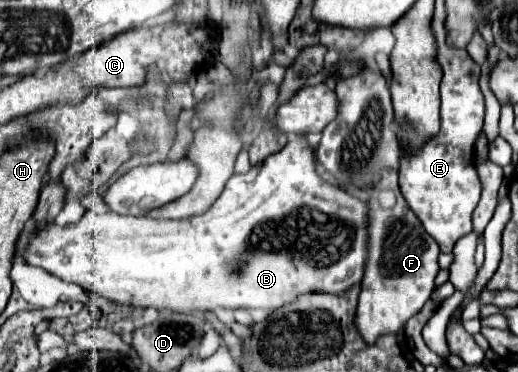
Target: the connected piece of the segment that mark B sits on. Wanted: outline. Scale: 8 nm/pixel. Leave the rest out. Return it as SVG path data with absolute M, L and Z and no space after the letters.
M299 138L299 140L291 140L285 146L283 152L273 154L271 158L267 158L267 162L261 162L259 166L251 166L251 170L247 174L235 174L233 178L229 178L221 196L201 216L179 220L179 222L163 222L163 220L153 220L153 218L147 218L147 216L135 218L135 216L119 216L115 212L95 214L93 210L89 210L89 212L85 212L81 222L75 224L75 226L61 228L57 224L51 224L51 226L37 230L37 232L31 232L29 242L27 242L25 250L21 252L21 258L27 264L41 266L47 272L59 276L61 280L79 284L87 292L103 296L103 298L117 302L117 304L131 304L131 306L141 306L141 308L149 308L149 306L151 308L167 308L167 310L173 310L173 312L191 312L191 310L207 312L207 310L213 310L217 306L221 306L221 308L271 308L271 310L275 310L275 308L279 308L287 302L293 302L299 294L307 294L307 292L341 294L343 290L361 282L363 270L365 270L365 264L367 264L367 250L369 250L369 204L365 200L351 196L349 192L345 192L339 186L331 186L331 184L323 182L321 176L315 172L313 152L309 150L305 138Z

